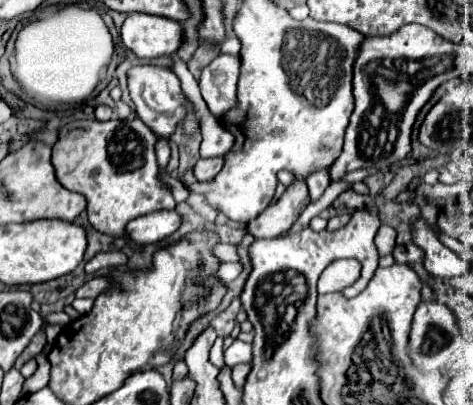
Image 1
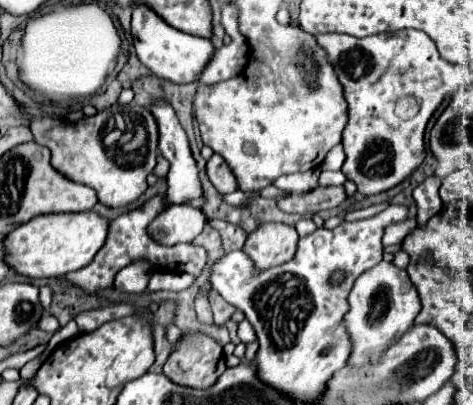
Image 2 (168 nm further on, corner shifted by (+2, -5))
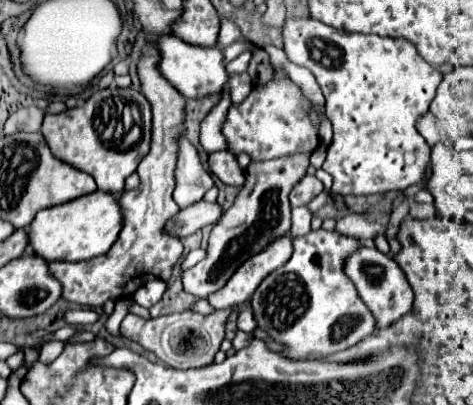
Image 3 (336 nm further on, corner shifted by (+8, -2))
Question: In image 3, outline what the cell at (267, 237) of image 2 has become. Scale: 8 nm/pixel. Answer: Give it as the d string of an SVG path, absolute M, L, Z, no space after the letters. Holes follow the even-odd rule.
M280 237L280 241L274 241L264 253L258 253L256 257L252 257L252 261L240 265L240 269L230 277L230 281L222 289L206 297L208 303L214 309L226 309L248 301L256 287L262 283L262 279L268 277L280 265L284 265L290 259L290 255L290 237Z

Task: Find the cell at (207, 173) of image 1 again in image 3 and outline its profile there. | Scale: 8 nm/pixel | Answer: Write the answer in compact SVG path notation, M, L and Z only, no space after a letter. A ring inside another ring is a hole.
M230 151L210 153L208 165L210 165L210 171L212 171L224 185L240 187L240 185L244 183L244 171L240 169L234 153L230 153Z

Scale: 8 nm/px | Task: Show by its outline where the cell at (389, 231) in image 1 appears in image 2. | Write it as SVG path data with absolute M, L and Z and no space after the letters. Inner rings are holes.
M416 218L386 228L386 234L384 234L384 238L382 238L384 246L390 246L390 244L402 244L402 240L404 240L404 238L408 236L408 232L414 230L414 228L416 228Z

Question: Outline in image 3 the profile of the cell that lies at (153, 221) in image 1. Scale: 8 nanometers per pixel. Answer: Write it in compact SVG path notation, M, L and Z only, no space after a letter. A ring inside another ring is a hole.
M198 201L196 205L178 211L178 215L172 217L172 221L168 221L168 233L172 233L174 237L186 237L206 225L214 225L220 217L222 207L218 203Z

